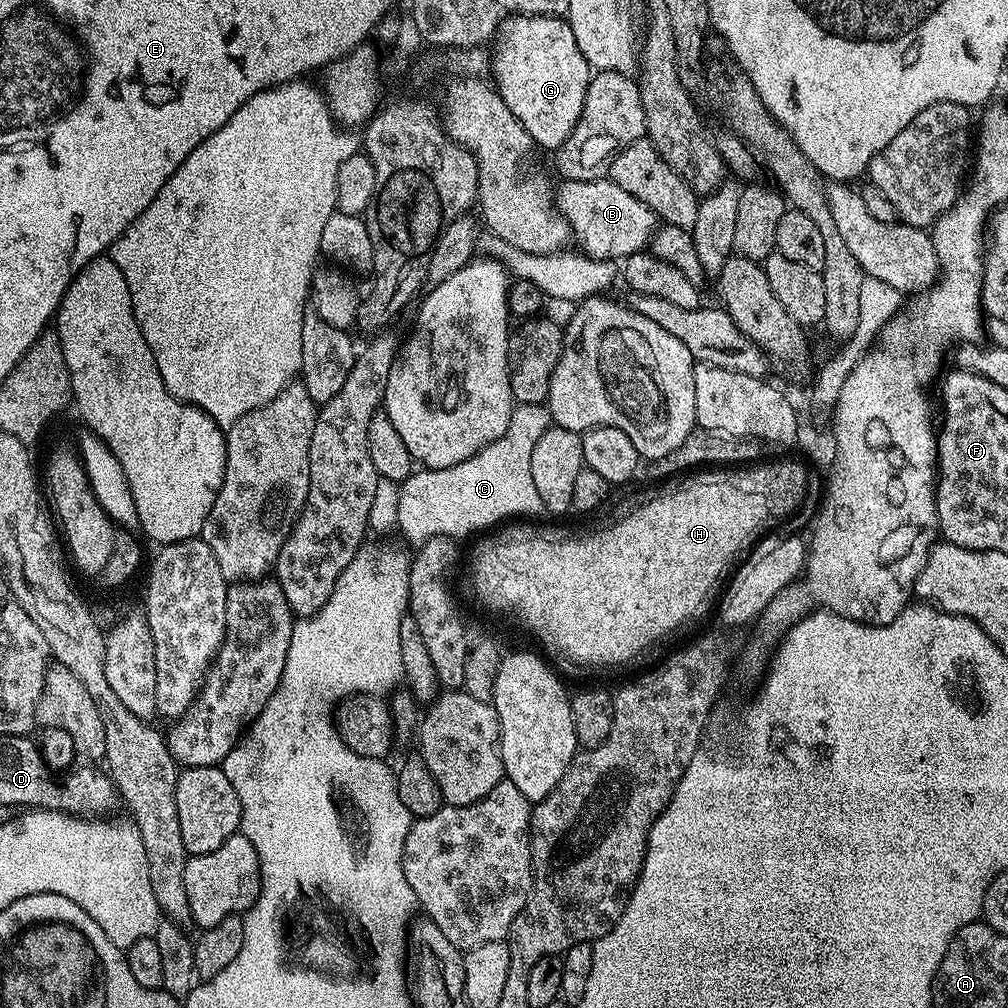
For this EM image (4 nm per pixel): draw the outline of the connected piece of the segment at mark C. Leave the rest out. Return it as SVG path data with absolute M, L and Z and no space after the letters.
M522 404L512 409L512 420L508 423L508 428L501 434L500 437L493 442L493 444L487 444L480 451L474 453L468 460L462 461L460 464L455 464L449 468L433 468L431 470L416 470L407 480L403 481L399 485L397 481L379 477L375 486L374 499L371 502L370 514L368 515L369 529L374 533L376 532L388 532L397 522L400 523L400 532L408 540L416 540L415 542L423 542L434 538L435 536L450 536L453 538L459 537L459 532L480 532L491 529L493 526L499 525L501 522L507 521L509 518L532 518L536 511L541 511L542 505L540 503L540 495L538 490L534 486L534 478L532 477L532 455L534 454L534 446L538 442L538 438L542 438L542 434L553 423L552 413L548 411L544 404Z

